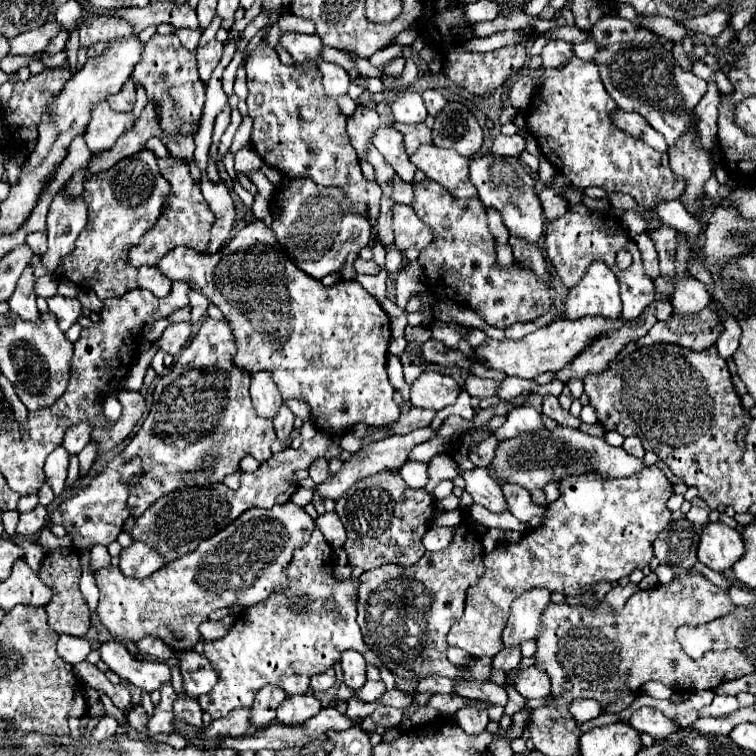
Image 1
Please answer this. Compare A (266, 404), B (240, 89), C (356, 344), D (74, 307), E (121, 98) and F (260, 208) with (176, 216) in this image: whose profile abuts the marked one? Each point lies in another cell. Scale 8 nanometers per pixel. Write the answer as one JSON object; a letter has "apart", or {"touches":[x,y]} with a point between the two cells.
{"A":"apart","B":"apart","C":{"touches":[177,247]},"D":"apart","E":"apart","F":"apart"}

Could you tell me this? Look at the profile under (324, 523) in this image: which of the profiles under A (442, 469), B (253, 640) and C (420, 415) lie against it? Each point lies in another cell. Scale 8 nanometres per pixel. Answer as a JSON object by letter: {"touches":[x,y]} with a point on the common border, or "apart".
{"A":"apart","B":{"touches":[324,537]},"C":"apart"}

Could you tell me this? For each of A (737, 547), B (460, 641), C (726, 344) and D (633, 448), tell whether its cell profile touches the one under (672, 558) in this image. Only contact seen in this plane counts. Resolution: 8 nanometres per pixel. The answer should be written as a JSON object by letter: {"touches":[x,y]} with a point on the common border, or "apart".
{"A":{"touches":[698,544]},"B":{"touches":[658,534]},"C":"apart","D":"apart"}

